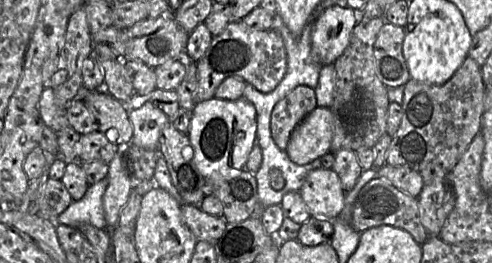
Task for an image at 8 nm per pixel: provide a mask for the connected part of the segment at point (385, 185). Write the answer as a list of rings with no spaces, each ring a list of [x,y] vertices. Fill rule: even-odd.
[[[375,177],[359,192],[352,209],[351,226],[360,234],[370,228],[389,225],[408,232],[416,243],[423,245],[429,234],[420,221],[417,198],[394,187],[389,181]]]

